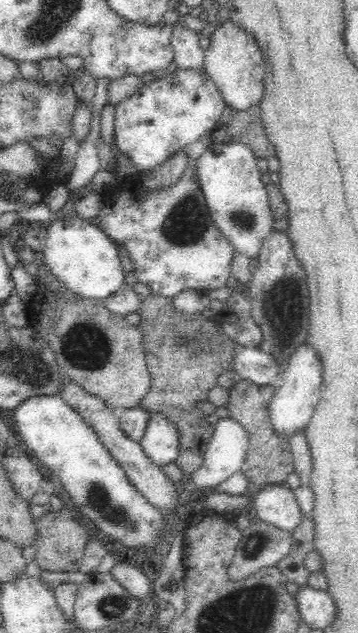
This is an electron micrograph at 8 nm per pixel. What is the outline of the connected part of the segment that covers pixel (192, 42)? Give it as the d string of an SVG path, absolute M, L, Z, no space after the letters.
M180 23L173 25L171 44L178 69L205 73L205 51L200 47L199 37L199 33Z

